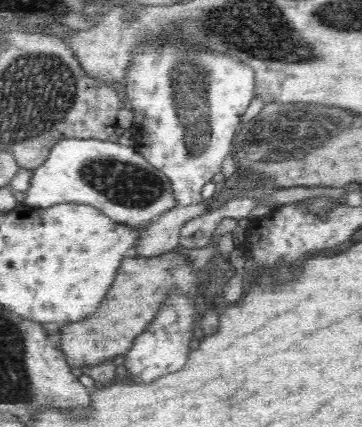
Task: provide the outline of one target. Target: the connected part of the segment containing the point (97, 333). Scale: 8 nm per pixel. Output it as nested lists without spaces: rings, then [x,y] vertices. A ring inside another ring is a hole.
[[[175,250],[147,258],[128,255],[118,267],[114,283],[96,312],[75,322],[59,323],[56,327],[58,350],[64,354],[68,367],[98,366],[116,355],[125,354],[132,347],[133,340],[157,315],[166,293],[179,289],[188,291],[188,295],[198,296],[194,291],[197,291],[199,271],[187,262],[185,255]]]

